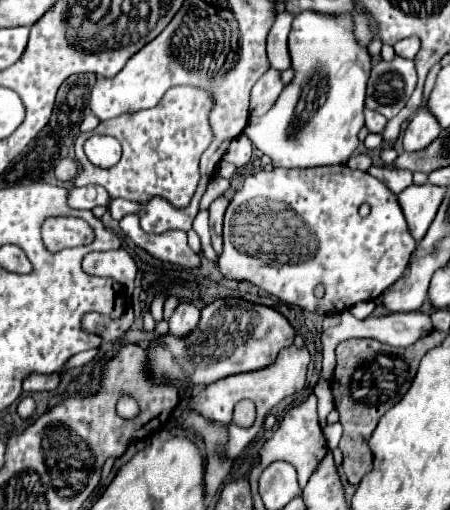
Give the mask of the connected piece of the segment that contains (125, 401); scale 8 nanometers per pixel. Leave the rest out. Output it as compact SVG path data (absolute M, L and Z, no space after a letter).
M121 396L119 402L117 402L117 414L121 418L127 418L127 420L133 420L137 414L139 414L139 406L135 402L133 396Z

